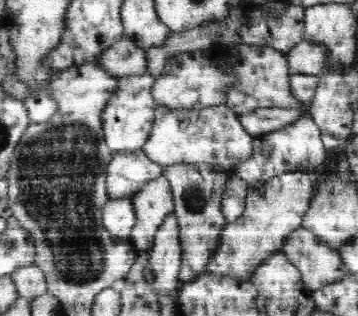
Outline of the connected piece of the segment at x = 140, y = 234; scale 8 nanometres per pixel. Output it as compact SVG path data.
M164 175L150 180L131 200L136 211L136 224L128 239L139 251L149 251L158 227L168 214L174 212L174 198L169 181Z

